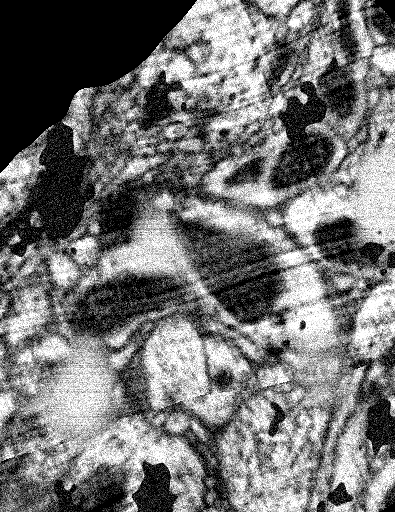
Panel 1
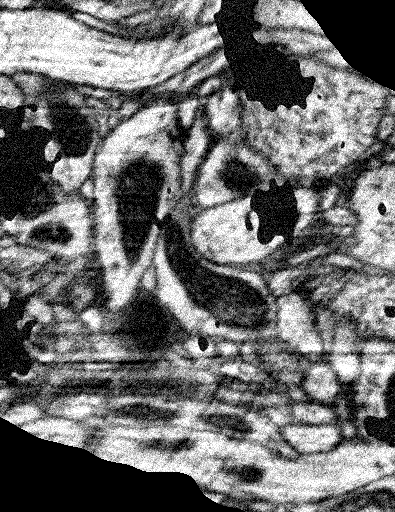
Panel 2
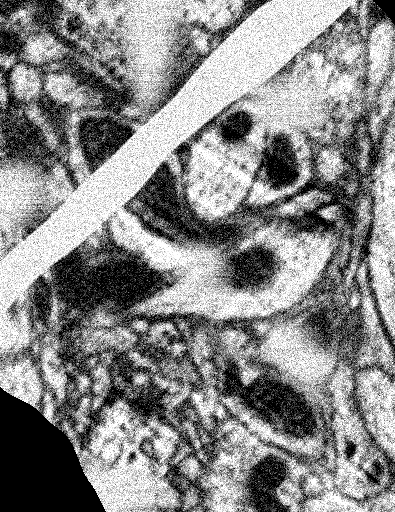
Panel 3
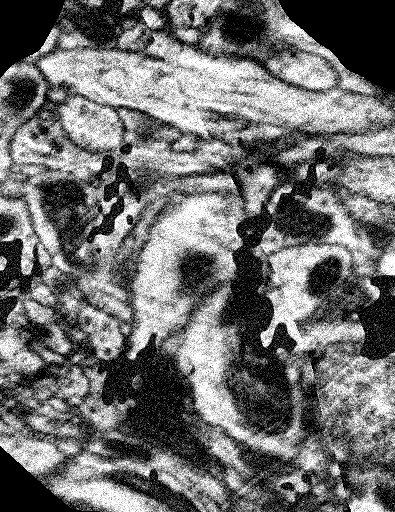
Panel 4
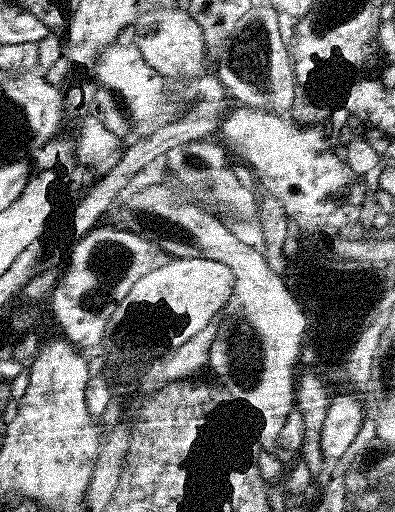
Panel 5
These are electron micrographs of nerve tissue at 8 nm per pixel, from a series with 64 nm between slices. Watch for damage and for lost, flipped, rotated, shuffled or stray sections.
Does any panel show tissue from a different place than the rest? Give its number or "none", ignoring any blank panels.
none

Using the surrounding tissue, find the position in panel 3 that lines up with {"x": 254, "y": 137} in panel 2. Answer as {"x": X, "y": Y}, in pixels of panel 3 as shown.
{"x": 311, "y": 147}

